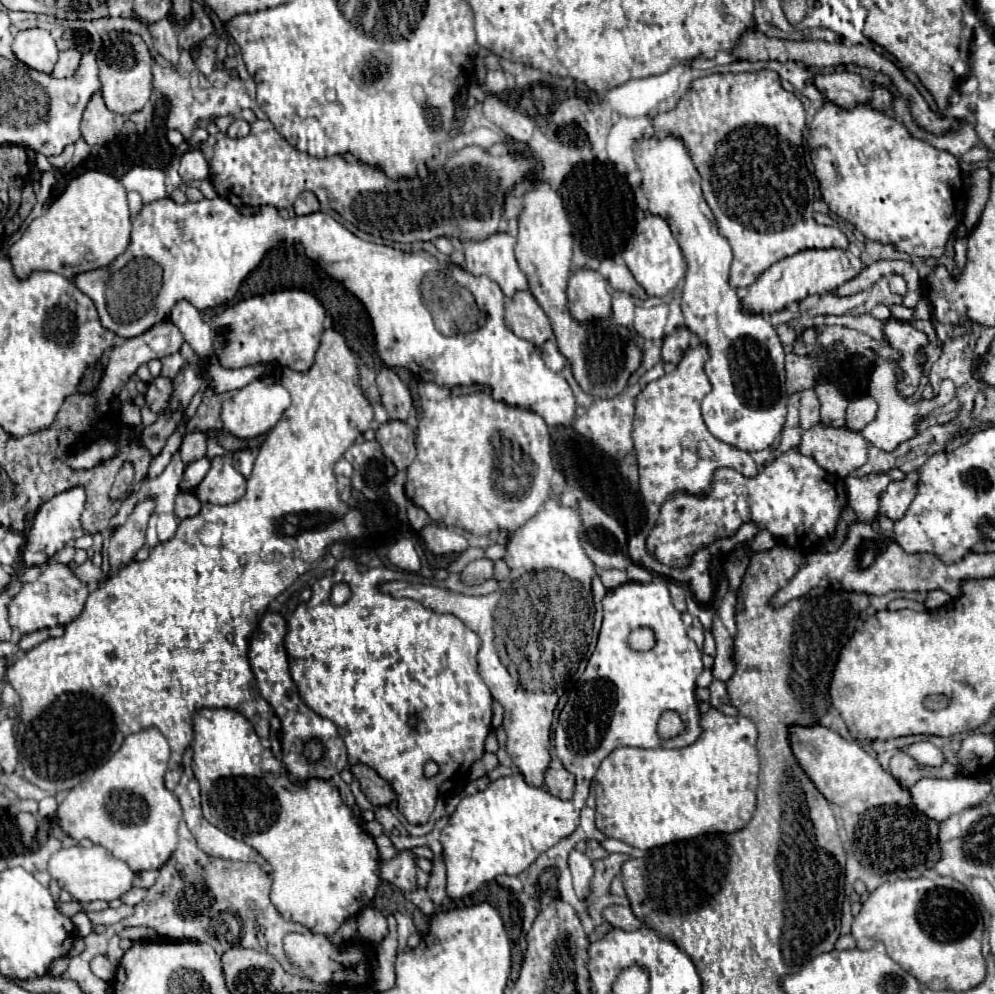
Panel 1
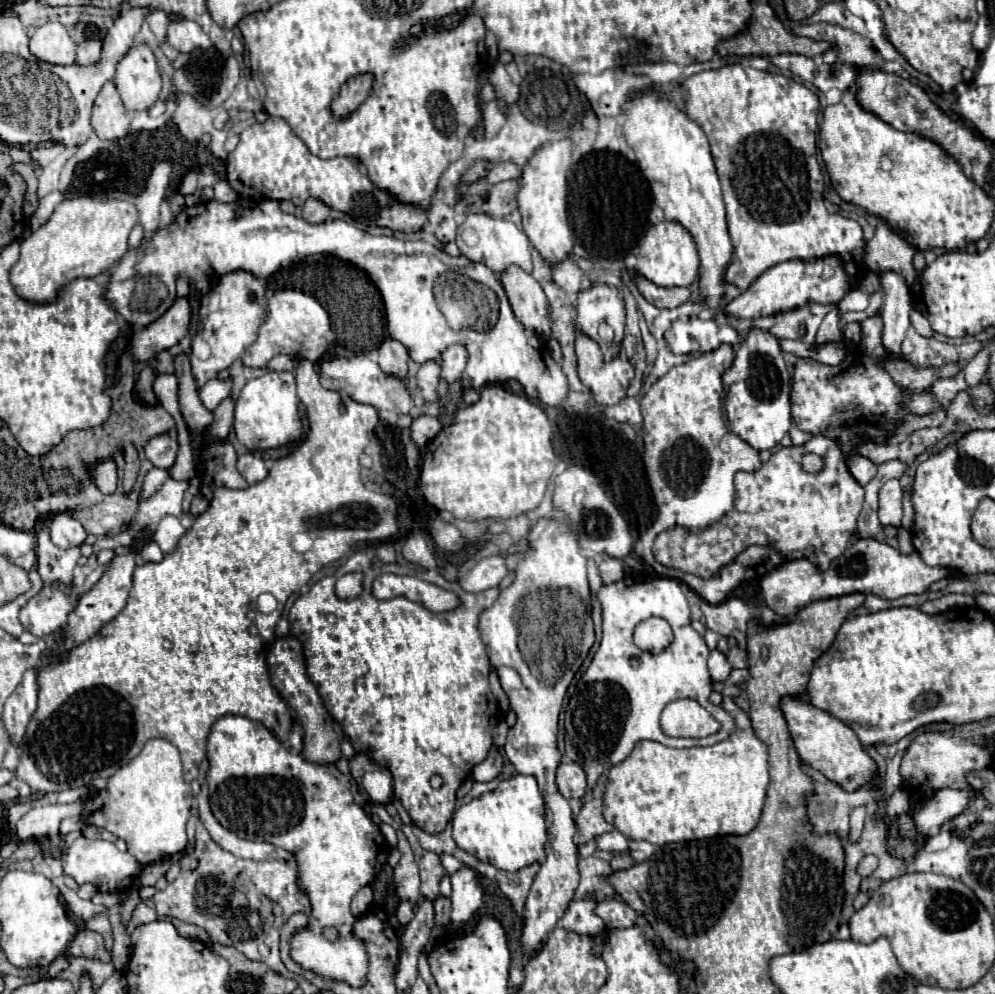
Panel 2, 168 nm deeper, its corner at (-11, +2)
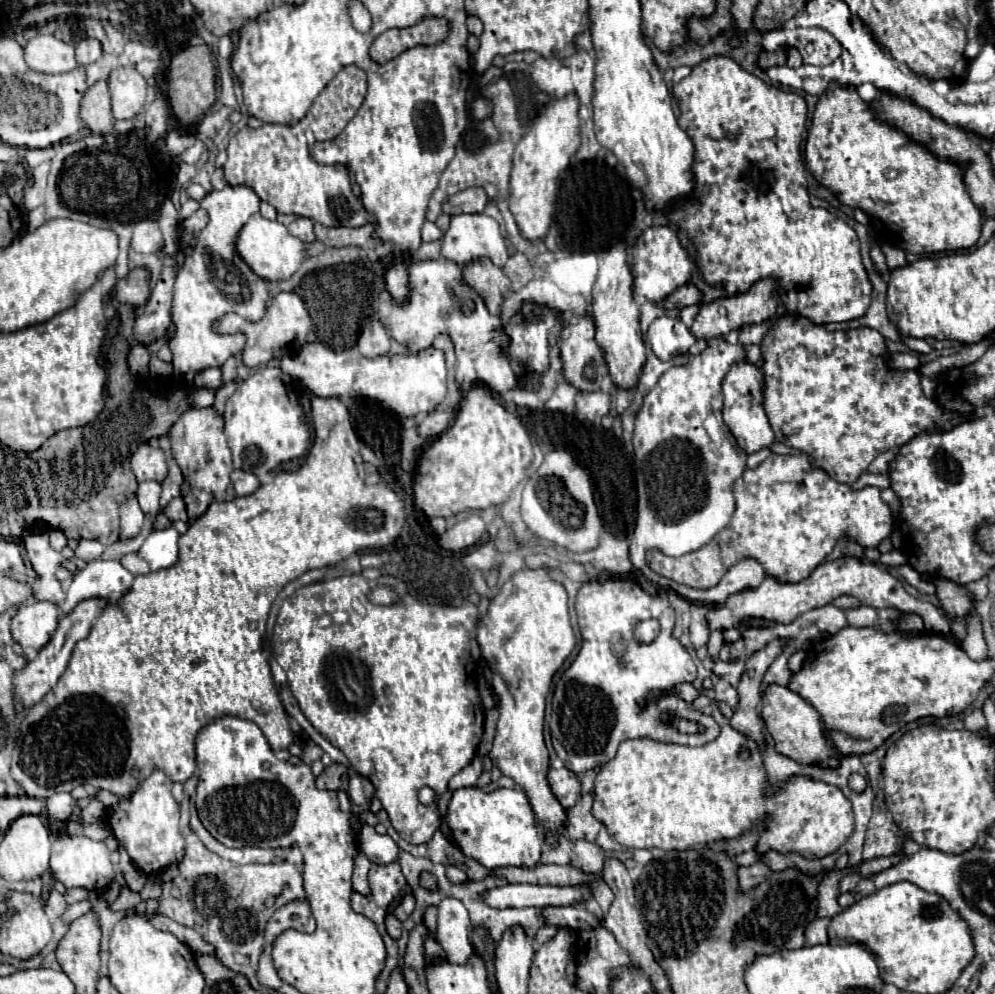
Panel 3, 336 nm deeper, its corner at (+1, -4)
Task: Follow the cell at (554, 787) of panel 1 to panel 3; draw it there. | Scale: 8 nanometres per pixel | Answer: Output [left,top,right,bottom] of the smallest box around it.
[548,767,580,809]

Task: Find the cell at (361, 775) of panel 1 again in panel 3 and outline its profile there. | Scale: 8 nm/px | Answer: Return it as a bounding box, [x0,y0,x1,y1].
[316,763,346,789]

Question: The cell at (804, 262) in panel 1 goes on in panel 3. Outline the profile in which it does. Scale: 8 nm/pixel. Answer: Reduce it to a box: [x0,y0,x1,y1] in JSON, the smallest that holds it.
[690,279,780,339]

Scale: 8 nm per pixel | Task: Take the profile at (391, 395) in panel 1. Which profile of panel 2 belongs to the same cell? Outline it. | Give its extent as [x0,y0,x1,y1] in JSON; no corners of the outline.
[378,339,408,383]

